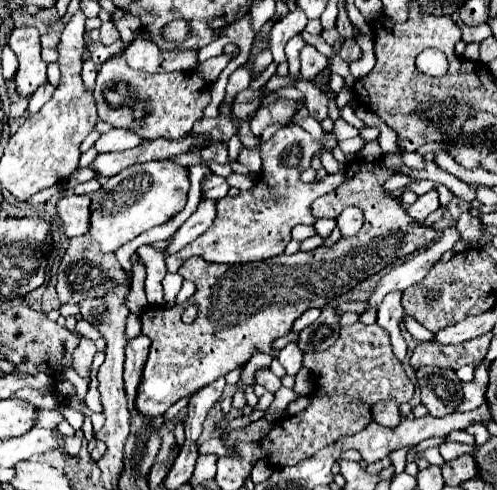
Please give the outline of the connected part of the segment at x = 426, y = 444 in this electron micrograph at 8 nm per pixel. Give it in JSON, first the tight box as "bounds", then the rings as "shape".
{"bounds":[407,437,445,461],"shape":[[[433,437],[433,438],[424,440],[411,449],[411,451],[407,455],[407,460],[408,461],[414,461],[415,456],[418,452],[423,452],[426,449],[432,448],[432,447],[438,447],[443,442],[445,442],[444,437]]]}

